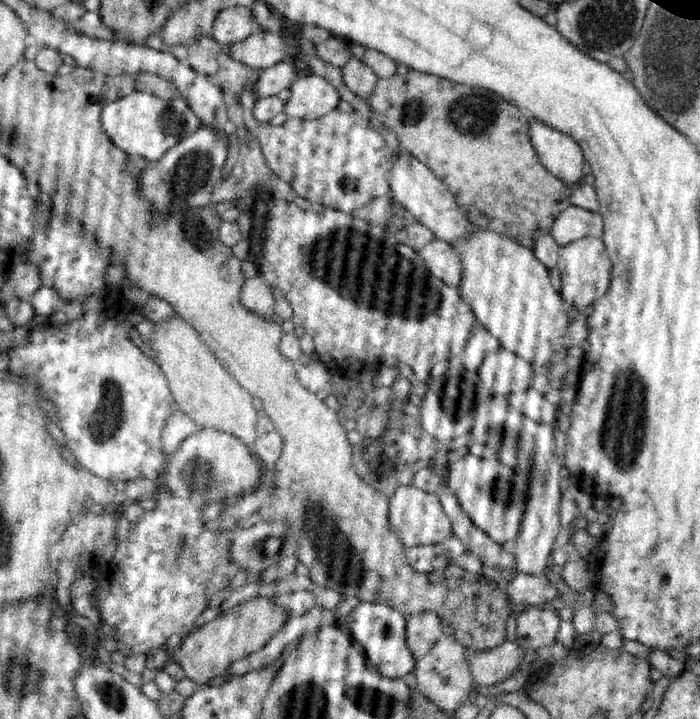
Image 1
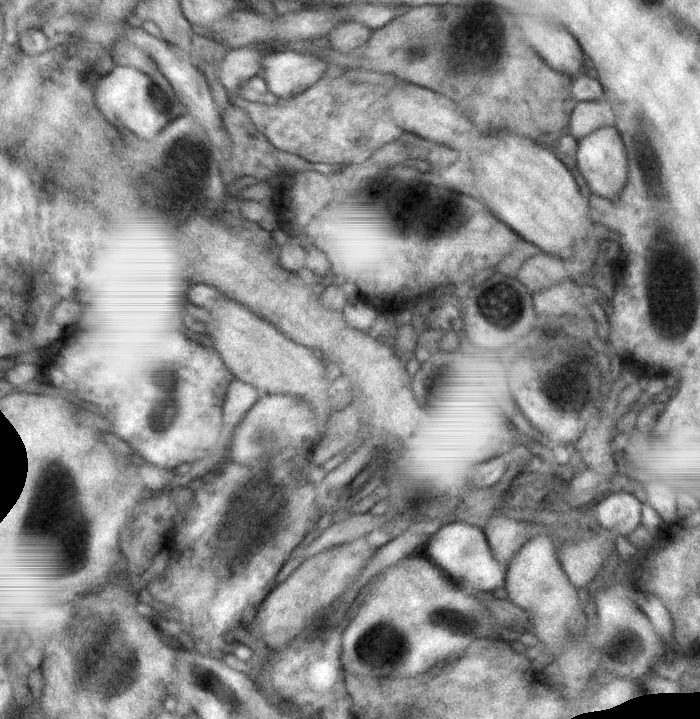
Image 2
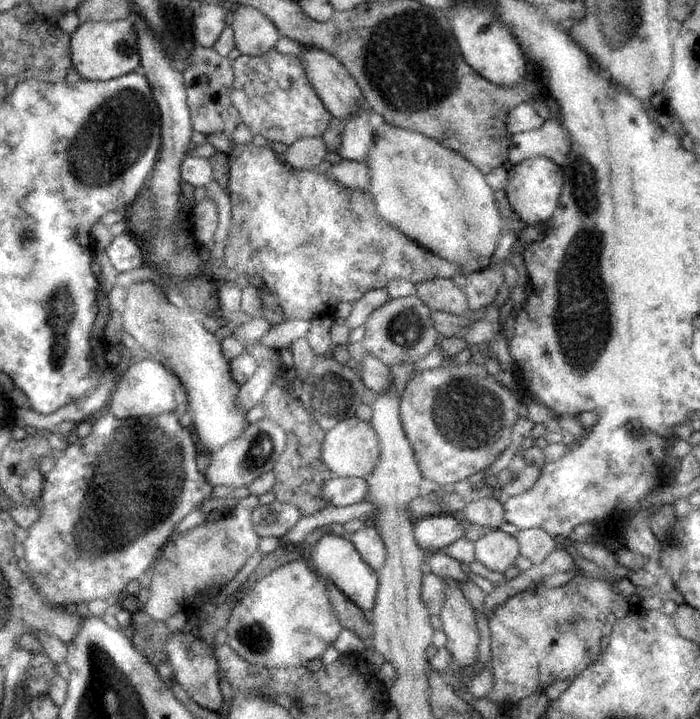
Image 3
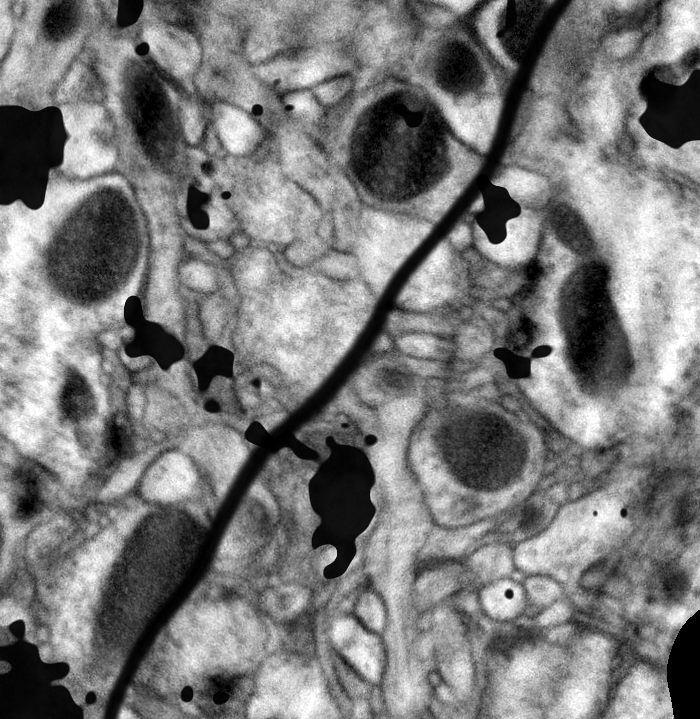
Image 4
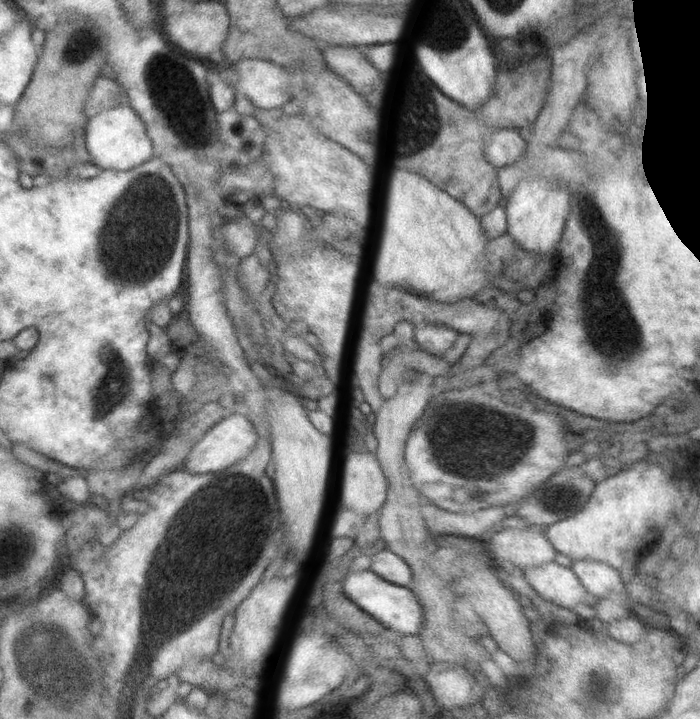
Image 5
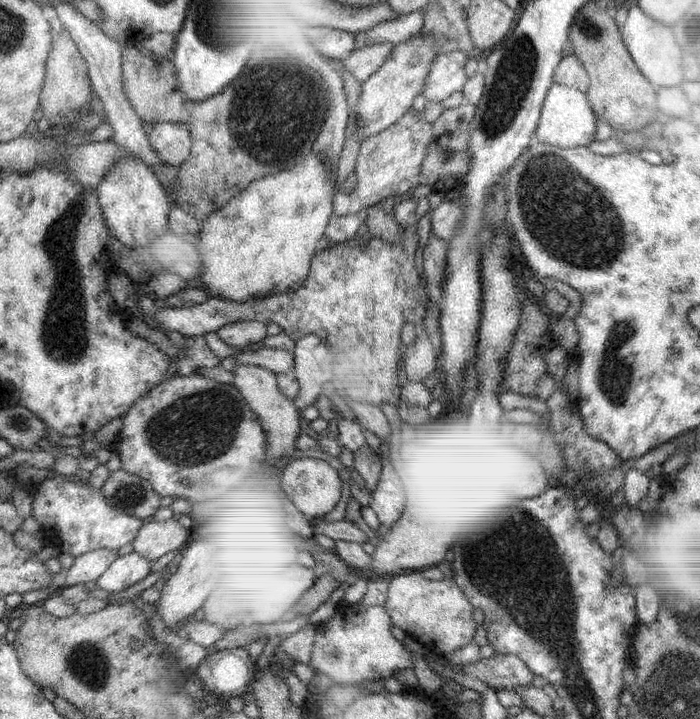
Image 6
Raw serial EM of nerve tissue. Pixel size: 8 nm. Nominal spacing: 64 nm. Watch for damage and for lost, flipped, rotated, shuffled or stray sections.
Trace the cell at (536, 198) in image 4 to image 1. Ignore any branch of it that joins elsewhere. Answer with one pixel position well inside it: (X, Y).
(573, 223)

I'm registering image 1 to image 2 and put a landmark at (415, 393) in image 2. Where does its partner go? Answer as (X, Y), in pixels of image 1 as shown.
(350, 463)

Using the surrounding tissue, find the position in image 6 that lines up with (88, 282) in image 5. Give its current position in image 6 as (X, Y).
(638, 257)

